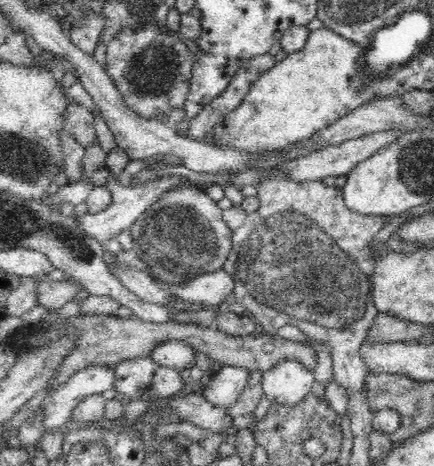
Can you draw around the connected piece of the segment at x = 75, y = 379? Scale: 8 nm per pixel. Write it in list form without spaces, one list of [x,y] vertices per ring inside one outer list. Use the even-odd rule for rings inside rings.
[[[104,364],[88,366],[74,373],[64,384],[47,398],[42,400],[40,407],[46,411],[44,429],[61,428],[74,412],[76,405],[86,396],[106,392],[114,388],[116,366],[111,368]]]

